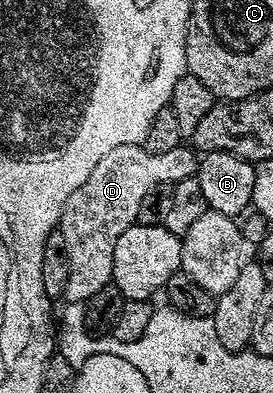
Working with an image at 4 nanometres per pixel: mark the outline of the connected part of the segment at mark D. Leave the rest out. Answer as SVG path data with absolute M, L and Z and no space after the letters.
M137 143L117 145L93 165L93 173L85 177L81 186L69 193L57 228L65 237L69 257L69 281L65 285L67 303L86 304L93 293L101 293L101 289L111 283L117 237L135 224L137 209L141 209L145 193L162 183L172 184L194 176L197 155L186 146L169 149L169 153L149 153L146 147Z

